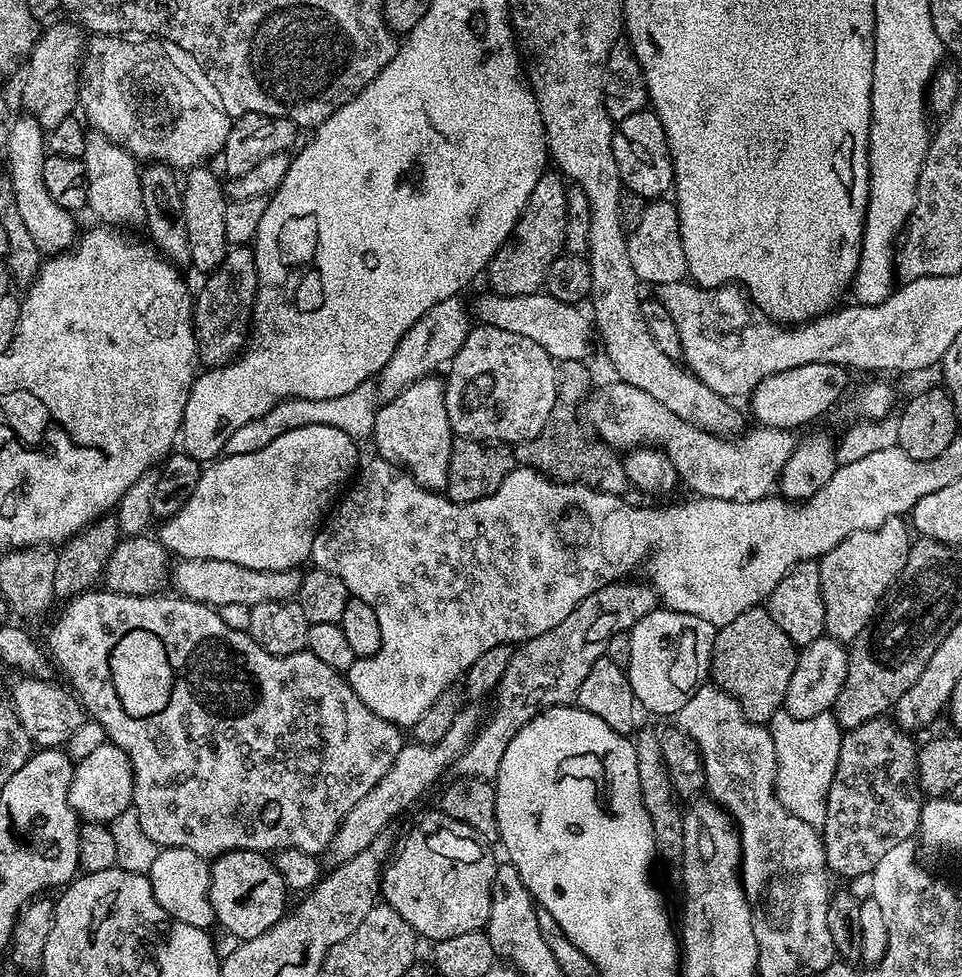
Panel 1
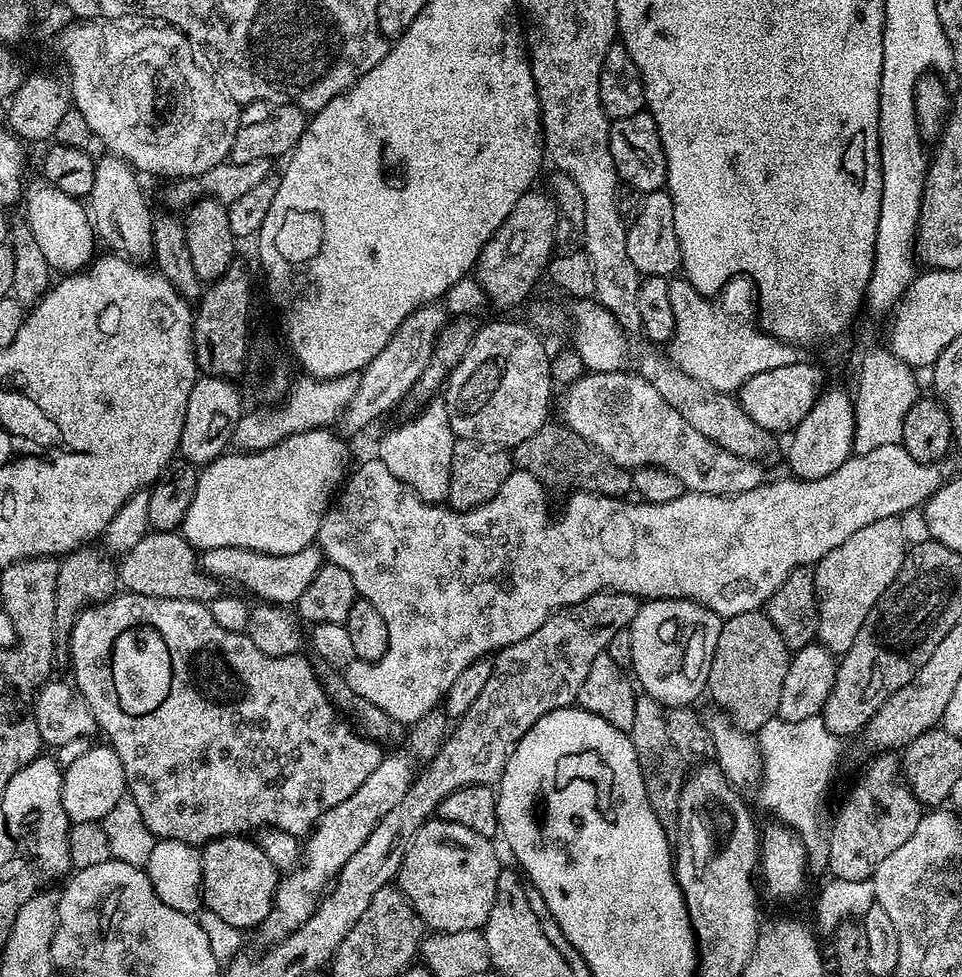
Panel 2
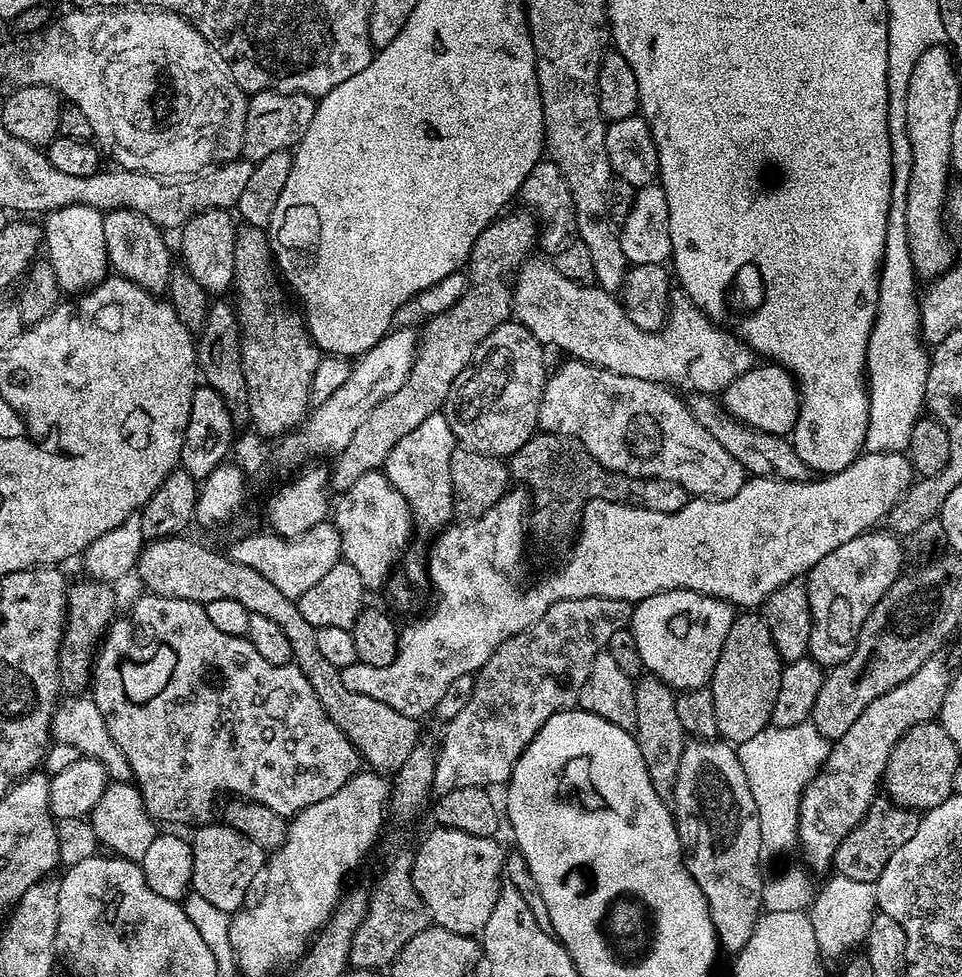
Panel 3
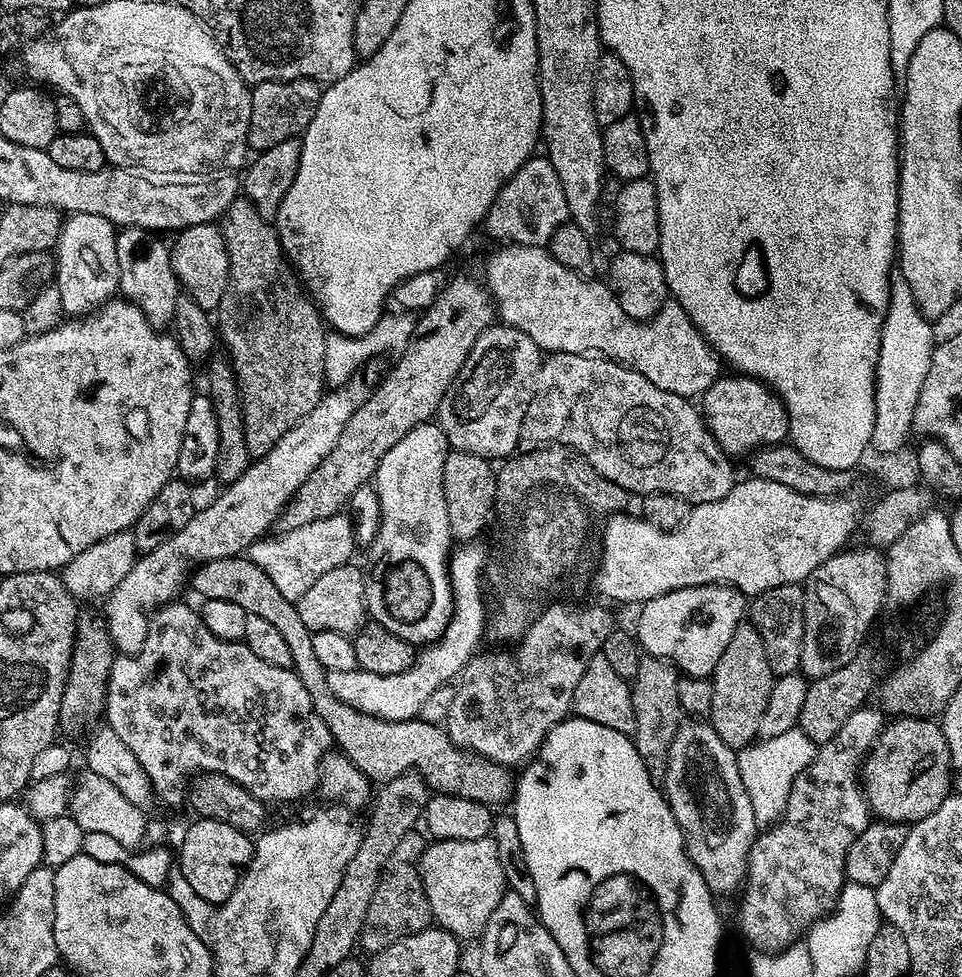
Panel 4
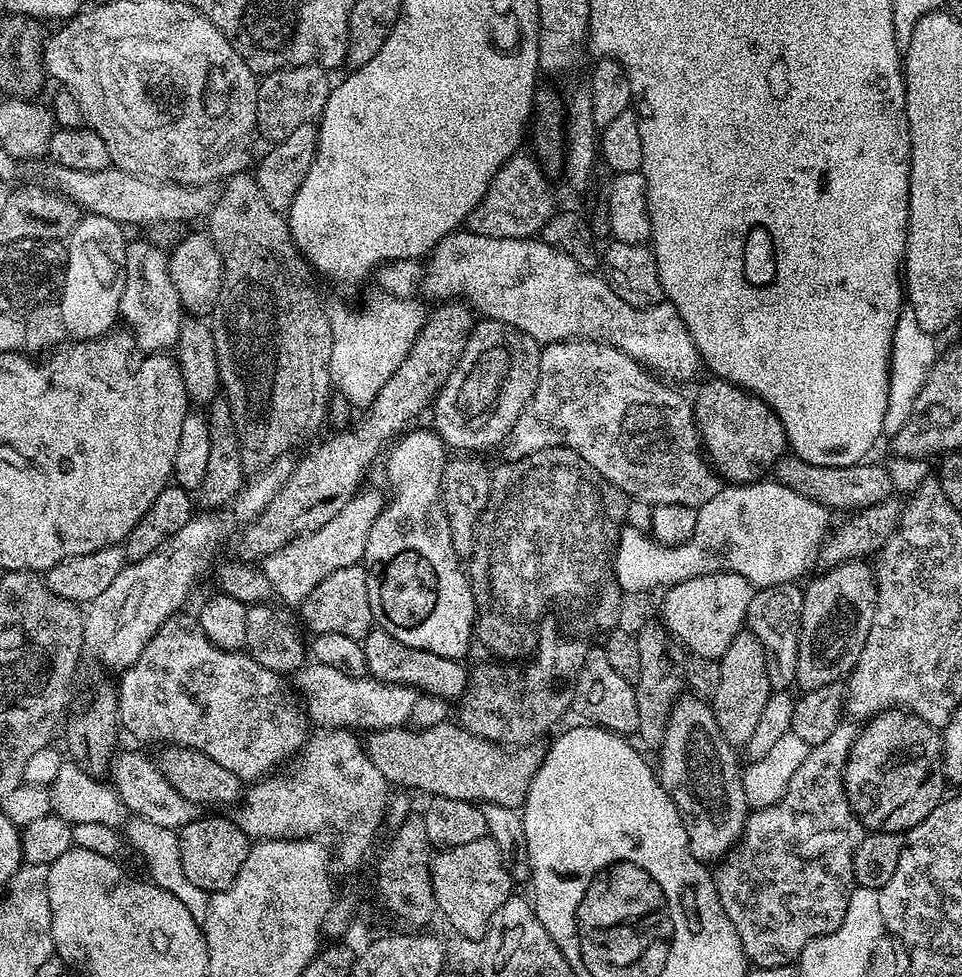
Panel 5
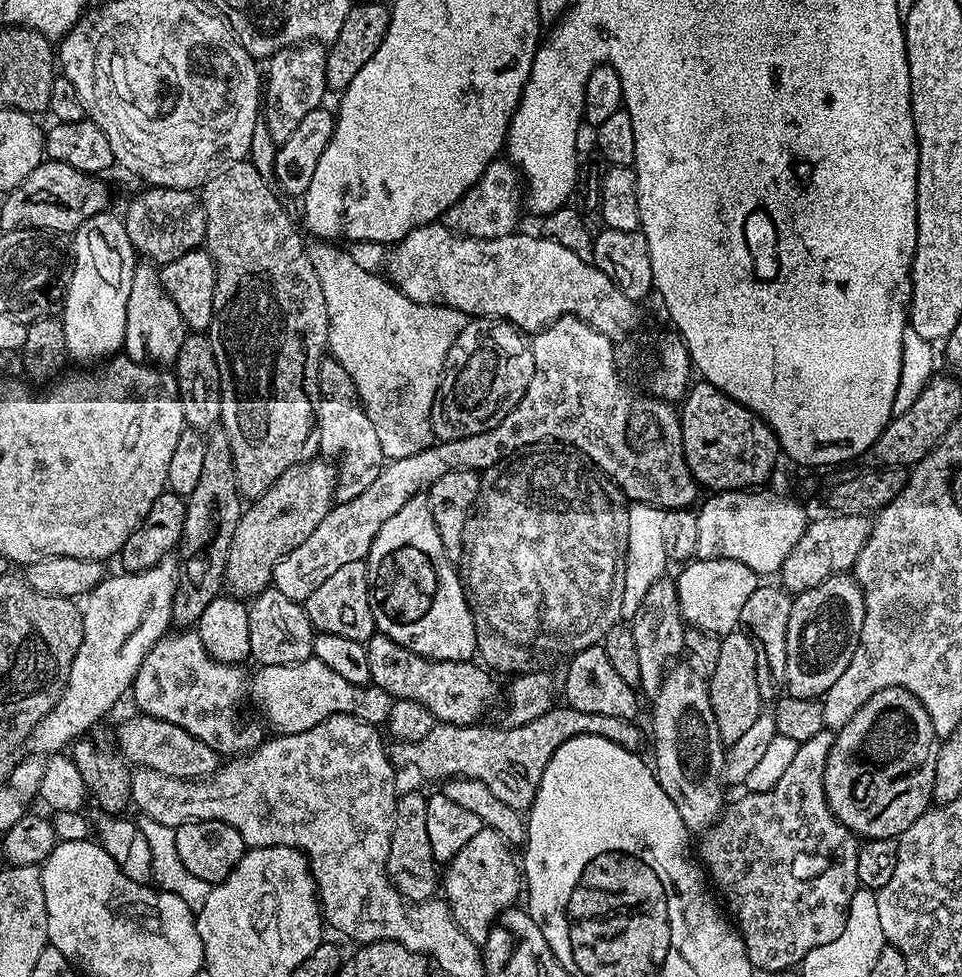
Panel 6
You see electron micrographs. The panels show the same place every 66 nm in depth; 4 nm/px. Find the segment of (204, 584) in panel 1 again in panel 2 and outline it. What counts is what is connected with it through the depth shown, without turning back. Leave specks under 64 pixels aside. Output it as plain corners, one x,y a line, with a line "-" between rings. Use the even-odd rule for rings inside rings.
313,546
298,550
298,554
286,554
285,556
272,556
269,552
251,552
245,548
215,548
209,552
201,551
198,556
198,563
201,568
210,576
215,576
221,582
233,580
236,584
241,584
245,588
245,593
253,592
260,596
261,601
275,606
295,605
298,598
302,598
302,590
314,582
314,574
318,574
322,563
322,553
319,547

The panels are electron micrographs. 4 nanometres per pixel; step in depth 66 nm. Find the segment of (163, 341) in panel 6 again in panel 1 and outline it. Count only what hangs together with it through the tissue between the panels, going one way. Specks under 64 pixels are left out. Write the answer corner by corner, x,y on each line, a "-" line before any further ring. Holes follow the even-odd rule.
92,130
86,138
86,150
83,154
88,179
87,211
97,216
104,226
124,226
120,224
144,224
144,203
142,202
142,186
140,185
140,168
135,156
131,156
121,146

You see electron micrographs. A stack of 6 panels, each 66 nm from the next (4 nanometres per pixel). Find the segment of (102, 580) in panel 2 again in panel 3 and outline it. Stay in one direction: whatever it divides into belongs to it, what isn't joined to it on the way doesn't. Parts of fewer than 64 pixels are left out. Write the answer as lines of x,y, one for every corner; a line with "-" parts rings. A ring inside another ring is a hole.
83,578
72,580
68,585
68,617
64,623
64,637
58,656
58,678
60,687
68,694
84,694
92,683
92,669
96,653
112,621
117,619
116,592
111,583

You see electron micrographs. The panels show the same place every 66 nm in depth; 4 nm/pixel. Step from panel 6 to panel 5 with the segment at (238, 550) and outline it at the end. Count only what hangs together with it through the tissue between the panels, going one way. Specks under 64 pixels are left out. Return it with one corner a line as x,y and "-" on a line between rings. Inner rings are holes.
444,302
433,308
436,309
433,312
431,309
425,319
424,328
416,336
410,354
390,376
386,386
382,386
371,408
367,409
365,416
368,417
357,428
340,430
333,440
318,445
313,452
306,453
301,461
298,460
282,490
274,494
270,506
266,506
264,513
243,529
240,548
244,551
245,561
263,561
265,556
274,554
290,541
309,536
314,530
326,526
326,522
330,522
330,518
334,518
334,514
338,514
338,510
342,510
342,506
346,506
346,502
350,502
350,498
361,491
360,479
375,462
376,455
385,451
384,443
388,435
399,428
407,429
407,424
424,407
427,409
433,403
434,397
448,381
452,368
460,360
474,327
474,312
467,303

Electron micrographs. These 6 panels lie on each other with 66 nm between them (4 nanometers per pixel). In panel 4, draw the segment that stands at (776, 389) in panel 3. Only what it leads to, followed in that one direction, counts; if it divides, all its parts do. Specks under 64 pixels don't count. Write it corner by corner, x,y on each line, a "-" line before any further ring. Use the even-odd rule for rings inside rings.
743,374
721,375
704,391
702,415
712,437
729,457
747,457
757,448
767,448
770,444
782,444
789,439
788,411
779,396
768,385
752,376

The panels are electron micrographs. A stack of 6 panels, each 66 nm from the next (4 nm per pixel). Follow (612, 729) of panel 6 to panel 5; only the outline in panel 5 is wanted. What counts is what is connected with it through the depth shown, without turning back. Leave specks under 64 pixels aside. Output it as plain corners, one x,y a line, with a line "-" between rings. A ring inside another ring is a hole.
456,722
429,728
405,726
368,732
363,746
370,762
378,766
389,785
404,790
421,788
429,797
445,796
514,809
519,809
528,797
530,782
534,782
534,774
538,774
546,751
540,742
519,746
495,744
470,734

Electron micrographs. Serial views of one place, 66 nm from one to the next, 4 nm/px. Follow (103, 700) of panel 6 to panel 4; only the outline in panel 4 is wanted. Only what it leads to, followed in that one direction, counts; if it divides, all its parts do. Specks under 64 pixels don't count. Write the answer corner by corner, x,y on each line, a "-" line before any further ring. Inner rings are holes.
360,379
325,391
318,406
314,406
314,410
310,410
302,422
278,438
267,454
253,459
242,478
227,485
213,504
205,508
204,505
197,507
194,518
190,518
190,522
186,522
178,534
137,559
130,574
126,574
126,578
122,578
122,582
118,582
115,590
107,596
105,604
108,605
102,609
102,615
108,622
108,634
117,653
135,654
144,648
152,613
179,597
176,595
189,583
193,566
247,553
248,547
261,539
271,524
277,523
285,504
292,499
302,482
314,474
322,460
338,446
338,438
342,438
342,430
346,430
350,418
368,401
370,386
368,388
367,382

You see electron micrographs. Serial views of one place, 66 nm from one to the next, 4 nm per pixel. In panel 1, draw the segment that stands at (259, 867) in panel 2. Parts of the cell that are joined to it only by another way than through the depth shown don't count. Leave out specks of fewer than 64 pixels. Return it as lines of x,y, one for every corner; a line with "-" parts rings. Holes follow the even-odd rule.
230,852
217,856
211,861
209,874
209,902
213,907
215,923
223,931
234,934
240,940
258,938
258,934
266,934
276,923
283,920
286,915
284,903
290,897
289,889
284,887
282,874
278,874
275,863
262,852

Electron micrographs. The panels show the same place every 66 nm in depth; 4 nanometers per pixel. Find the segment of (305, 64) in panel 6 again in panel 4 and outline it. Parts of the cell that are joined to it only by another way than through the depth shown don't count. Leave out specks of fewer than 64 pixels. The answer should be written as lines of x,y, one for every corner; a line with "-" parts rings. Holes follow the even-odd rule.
275,80
255,85
251,89
249,149
262,153
270,150
270,146
278,146
278,142
297,139
310,126
321,91
321,85
315,80

